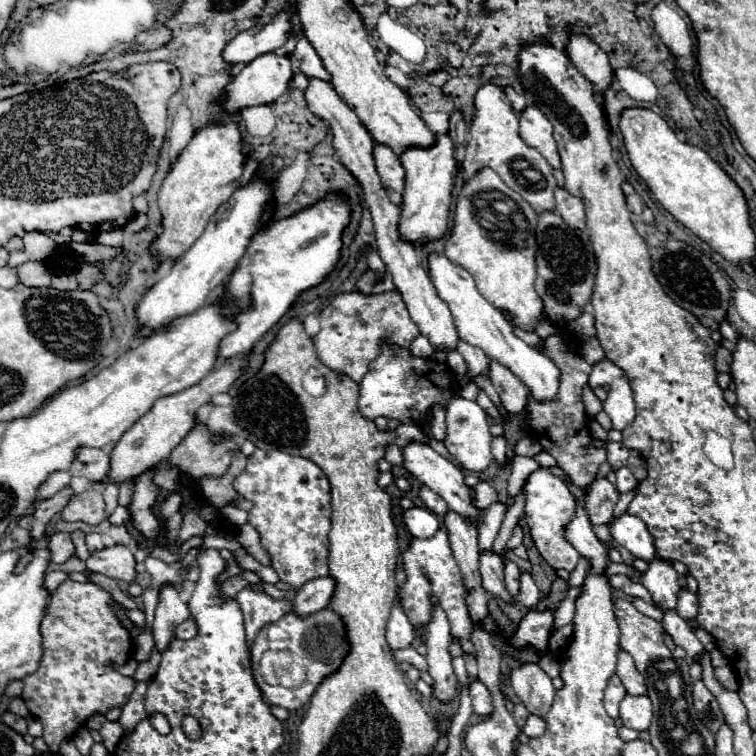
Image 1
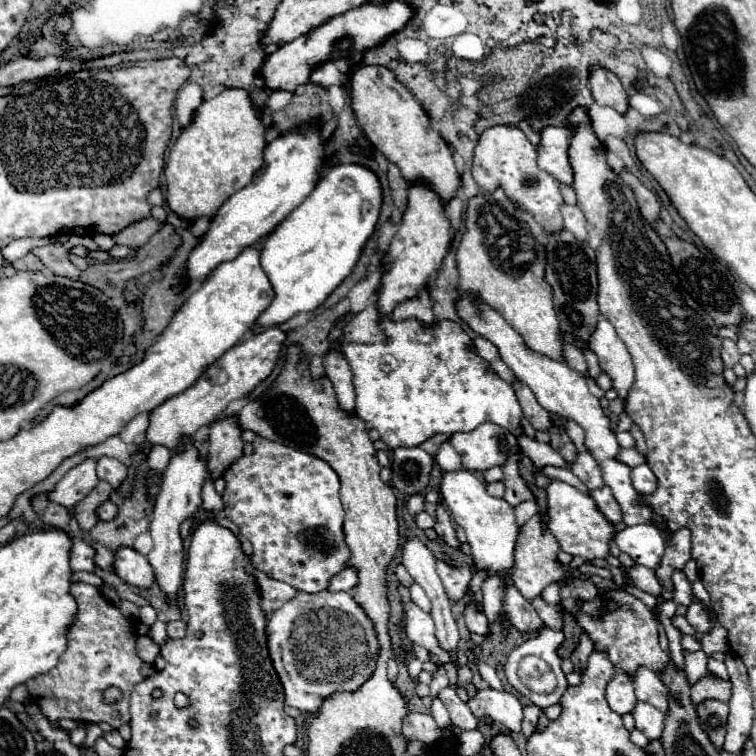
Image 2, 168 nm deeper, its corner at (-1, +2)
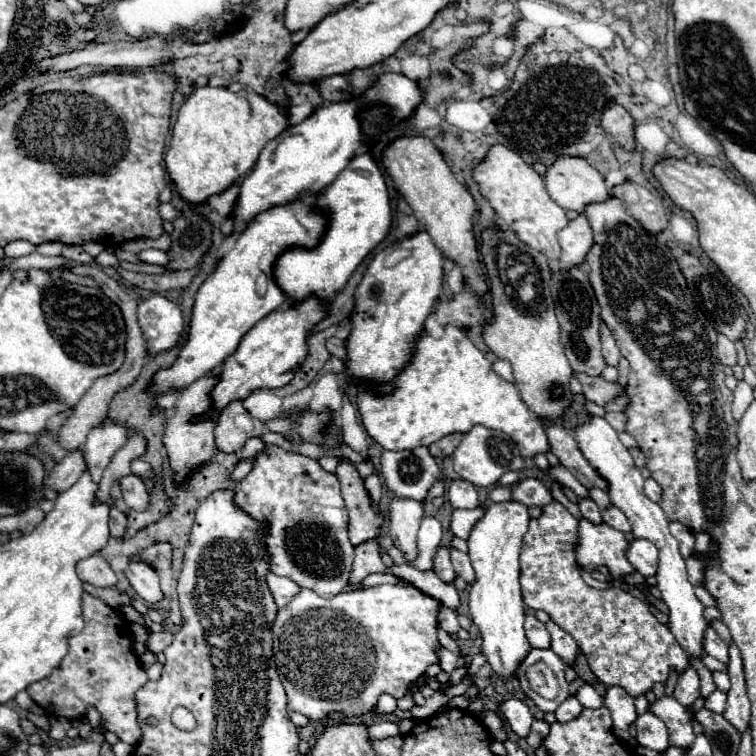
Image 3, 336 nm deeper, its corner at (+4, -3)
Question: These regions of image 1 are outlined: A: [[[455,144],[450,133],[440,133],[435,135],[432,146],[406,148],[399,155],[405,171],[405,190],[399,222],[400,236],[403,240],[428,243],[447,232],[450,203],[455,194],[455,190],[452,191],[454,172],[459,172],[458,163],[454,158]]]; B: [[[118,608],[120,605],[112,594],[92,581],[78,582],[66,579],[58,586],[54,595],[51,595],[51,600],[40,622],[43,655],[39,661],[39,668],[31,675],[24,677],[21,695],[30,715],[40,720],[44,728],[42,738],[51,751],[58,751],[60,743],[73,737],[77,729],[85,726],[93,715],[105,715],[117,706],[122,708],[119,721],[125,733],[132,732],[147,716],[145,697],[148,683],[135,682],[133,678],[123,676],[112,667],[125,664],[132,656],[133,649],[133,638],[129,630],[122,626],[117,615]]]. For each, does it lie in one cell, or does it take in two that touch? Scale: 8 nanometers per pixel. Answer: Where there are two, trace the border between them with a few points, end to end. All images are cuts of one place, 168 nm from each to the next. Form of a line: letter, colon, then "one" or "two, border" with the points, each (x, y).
A: one
B: two, border (135, 682), (131, 693), (121, 707)

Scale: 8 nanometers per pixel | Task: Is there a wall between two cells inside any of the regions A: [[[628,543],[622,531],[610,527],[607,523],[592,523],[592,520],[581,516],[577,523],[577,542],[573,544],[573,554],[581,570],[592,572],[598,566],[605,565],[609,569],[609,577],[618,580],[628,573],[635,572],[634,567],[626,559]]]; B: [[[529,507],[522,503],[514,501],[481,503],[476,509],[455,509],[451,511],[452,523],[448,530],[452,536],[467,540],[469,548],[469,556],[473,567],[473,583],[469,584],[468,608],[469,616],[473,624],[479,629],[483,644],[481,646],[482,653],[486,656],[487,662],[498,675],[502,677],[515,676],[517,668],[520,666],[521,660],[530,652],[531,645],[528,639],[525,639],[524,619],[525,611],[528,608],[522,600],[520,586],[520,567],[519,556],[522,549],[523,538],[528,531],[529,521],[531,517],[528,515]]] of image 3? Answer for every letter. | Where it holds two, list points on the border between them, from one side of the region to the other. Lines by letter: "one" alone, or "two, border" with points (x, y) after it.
A: one
B: two, border (481, 505), (483, 512), (469, 530), (467, 539)

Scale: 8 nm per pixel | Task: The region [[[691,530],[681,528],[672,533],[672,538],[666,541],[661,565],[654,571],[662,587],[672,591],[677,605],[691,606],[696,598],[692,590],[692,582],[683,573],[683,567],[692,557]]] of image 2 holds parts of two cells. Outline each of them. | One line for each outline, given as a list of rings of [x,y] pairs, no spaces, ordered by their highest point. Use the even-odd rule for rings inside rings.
[[[681,528],[672,533],[672,538],[666,541],[664,556],[661,565],[654,571],[662,587],[673,591],[671,575],[675,570],[682,570],[692,557],[691,530]]]
[[[675,570],[671,575],[673,583],[673,599],[677,605],[691,606],[696,598],[692,590],[692,582],[689,582],[687,575],[682,570]]]

